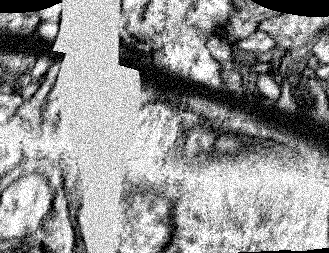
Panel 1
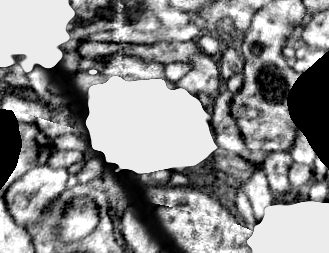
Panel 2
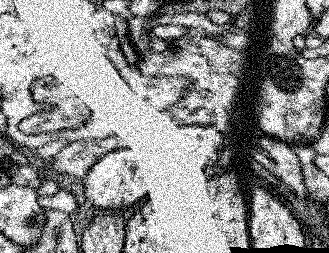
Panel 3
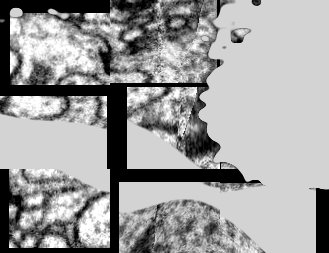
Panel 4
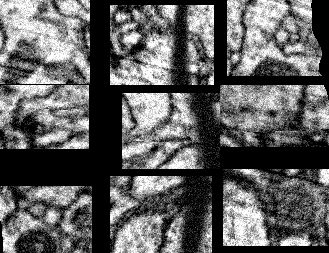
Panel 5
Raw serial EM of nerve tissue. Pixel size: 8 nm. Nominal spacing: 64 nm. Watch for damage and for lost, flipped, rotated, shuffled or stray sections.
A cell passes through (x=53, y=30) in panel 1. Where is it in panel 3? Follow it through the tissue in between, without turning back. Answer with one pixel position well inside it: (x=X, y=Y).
(x=144, y=6)

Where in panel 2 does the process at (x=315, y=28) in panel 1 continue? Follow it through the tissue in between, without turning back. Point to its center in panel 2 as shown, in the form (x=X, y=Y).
(x=240, y=7)

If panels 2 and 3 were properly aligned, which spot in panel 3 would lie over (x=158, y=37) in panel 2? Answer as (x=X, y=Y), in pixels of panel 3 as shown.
(x=230, y=30)

